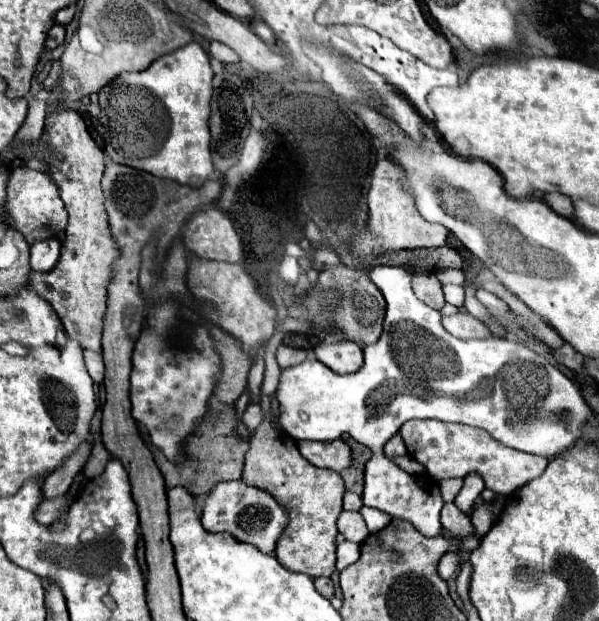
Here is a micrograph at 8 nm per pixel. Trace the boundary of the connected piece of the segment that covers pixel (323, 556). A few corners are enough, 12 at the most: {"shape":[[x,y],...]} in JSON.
{"shape":[[264,421],[250,437],[242,481],[288,509],[282,567],[336,569],[344,481],[310,465],[296,441]]}

